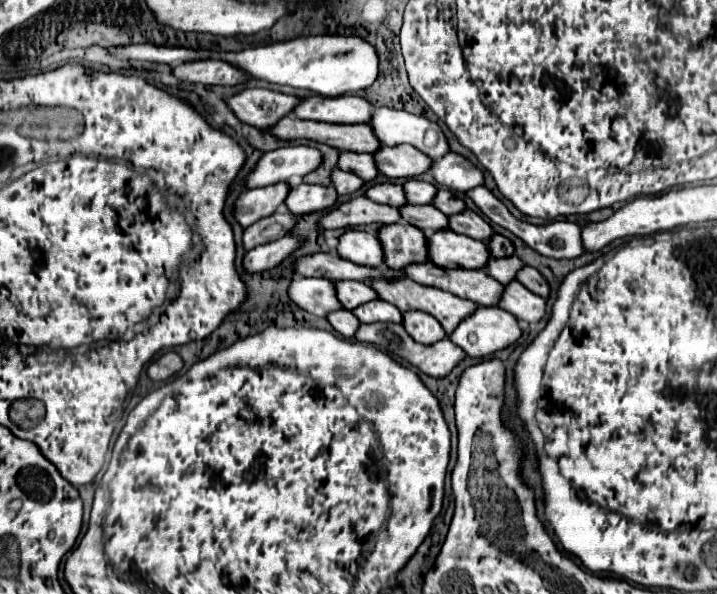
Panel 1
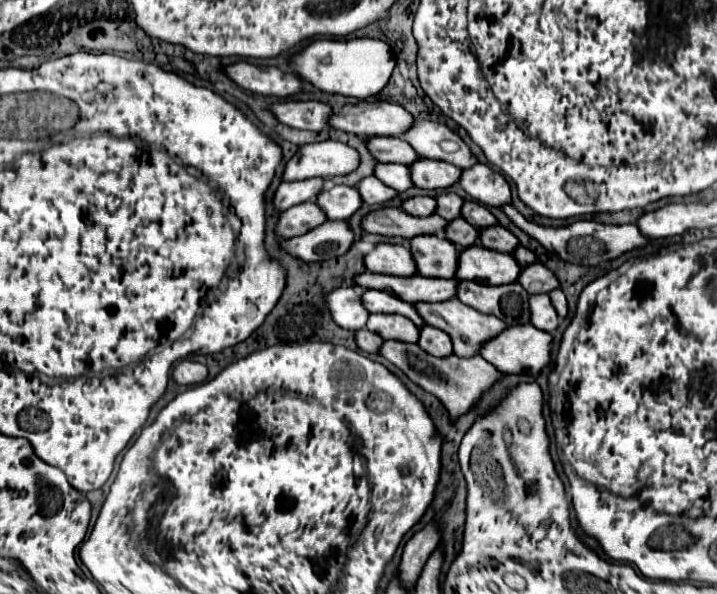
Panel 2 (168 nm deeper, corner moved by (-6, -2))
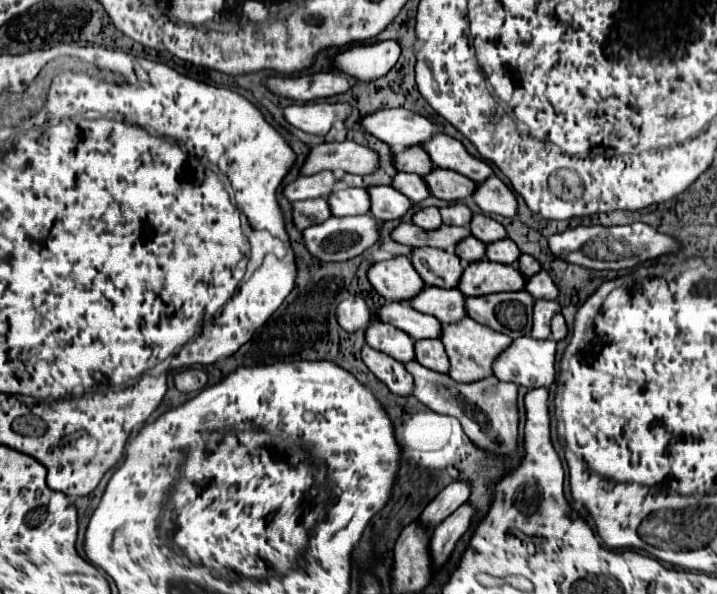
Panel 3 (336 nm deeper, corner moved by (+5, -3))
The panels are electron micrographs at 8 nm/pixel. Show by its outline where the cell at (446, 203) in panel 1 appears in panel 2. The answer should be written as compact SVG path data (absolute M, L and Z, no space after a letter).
M465 202L465 206L463 206L463 218L471 224L471 226L475 226L475 228L485 228L485 226L497 226L499 222L497 222L497 218L485 208L485 206L481 206L479 202Z

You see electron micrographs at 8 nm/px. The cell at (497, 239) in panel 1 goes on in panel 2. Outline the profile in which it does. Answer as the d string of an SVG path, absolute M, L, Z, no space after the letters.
M517 246L517 250L515 250L513 256L517 258L517 262L519 262L523 268L525 268L525 266L531 266L531 264L537 262L537 256L535 256L531 250L527 250L525 246Z

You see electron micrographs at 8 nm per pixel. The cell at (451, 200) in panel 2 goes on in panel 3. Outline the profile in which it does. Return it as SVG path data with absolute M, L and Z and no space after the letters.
M454 203L454 205L442 207L440 215L442 215L442 223L446 225L468 225L472 211L464 203Z

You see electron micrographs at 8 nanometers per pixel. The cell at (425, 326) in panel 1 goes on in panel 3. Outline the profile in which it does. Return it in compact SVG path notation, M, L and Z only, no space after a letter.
M420 339L414 345L416 361L434 371L448 371L448 355L440 339Z

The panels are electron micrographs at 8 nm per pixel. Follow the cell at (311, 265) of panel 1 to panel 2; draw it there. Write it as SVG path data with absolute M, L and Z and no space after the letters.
M359 274L357 284L361 288L373 288L387 292L403 302L445 302L453 300L457 296L457 280L443 280L443 278L425 278L425 276L415 276L415 278L393 278L393 276L383 276L383 274Z

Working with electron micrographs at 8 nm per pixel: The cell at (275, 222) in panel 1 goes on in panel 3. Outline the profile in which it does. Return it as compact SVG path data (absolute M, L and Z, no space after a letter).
M308 199L292 203L292 221L298 231L304 231L310 225L318 225L330 217L326 199Z

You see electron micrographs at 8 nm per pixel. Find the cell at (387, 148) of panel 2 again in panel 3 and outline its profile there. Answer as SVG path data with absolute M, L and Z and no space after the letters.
M412 145L404 151L392 151L392 163L398 171L408 171L416 175L426 175L432 169L428 153L418 145Z

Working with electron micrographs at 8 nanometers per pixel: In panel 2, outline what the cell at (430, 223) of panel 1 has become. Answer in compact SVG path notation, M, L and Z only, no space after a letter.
M457 218L455 222L449 222L447 230L445 230L447 238L457 244L459 248L467 248L467 246L475 246L479 240L479 230L475 226L471 226L467 220Z

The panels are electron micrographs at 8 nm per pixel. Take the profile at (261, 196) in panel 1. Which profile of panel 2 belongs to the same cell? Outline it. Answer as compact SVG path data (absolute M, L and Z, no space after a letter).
M307 178L307 180L299 180L299 182L283 182L277 192L275 192L275 206L285 212L287 208L307 202L307 200L315 200L319 196L319 192L323 190L325 180L323 178Z

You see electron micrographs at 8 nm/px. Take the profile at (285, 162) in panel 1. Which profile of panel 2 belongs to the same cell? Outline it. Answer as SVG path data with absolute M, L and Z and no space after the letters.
M325 140L317 144L305 144L287 162L283 180L307 180L313 176L321 178L345 176L357 170L359 162L361 162L359 152L343 142Z

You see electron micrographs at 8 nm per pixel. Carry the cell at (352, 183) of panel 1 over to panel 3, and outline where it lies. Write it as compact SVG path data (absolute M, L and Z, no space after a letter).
M376 185L376 187L368 187L368 195L370 195L370 213L376 219L398 219L402 217L410 207L412 201L408 197L404 197L400 191L396 191L394 187L388 185Z

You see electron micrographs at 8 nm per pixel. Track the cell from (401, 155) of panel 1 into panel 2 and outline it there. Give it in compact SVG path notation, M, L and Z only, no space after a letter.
M421 158L411 166L411 178L417 188L427 188L427 190L445 190L449 186L455 186L461 178L461 168L439 162L439 160L427 160Z

